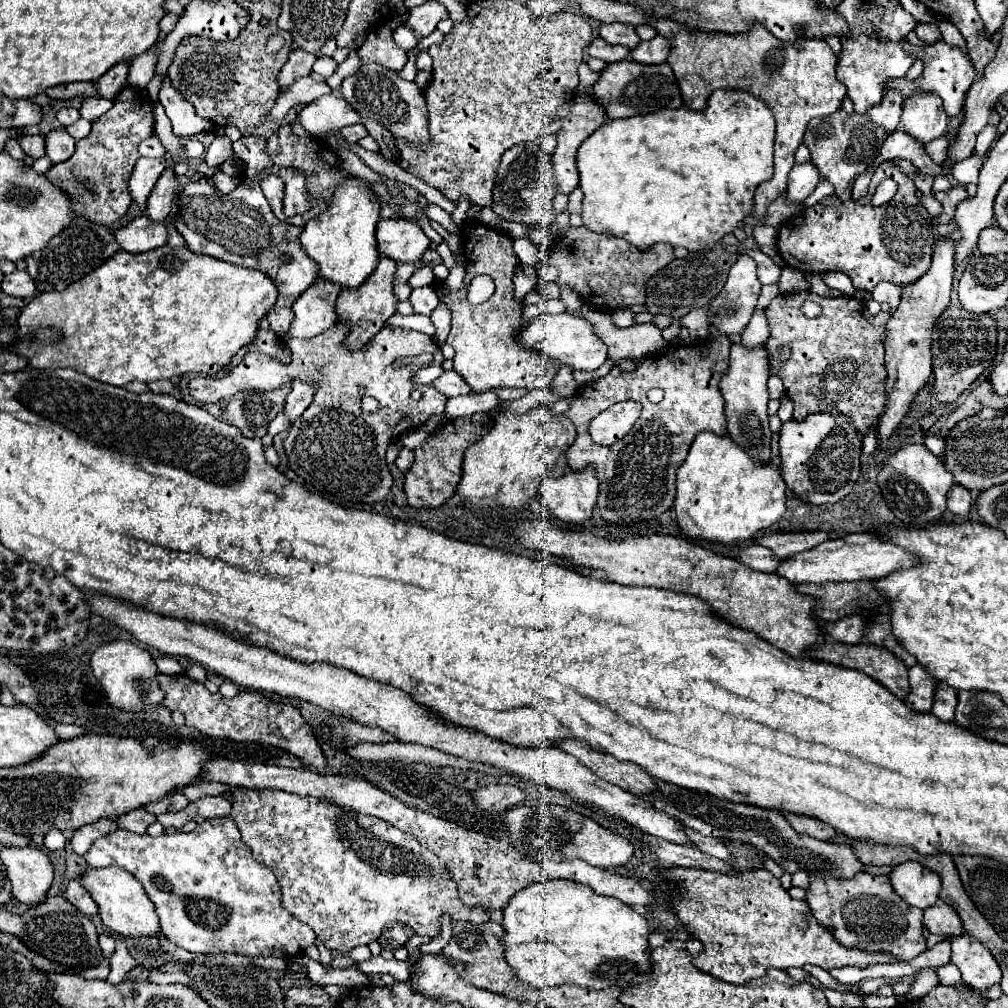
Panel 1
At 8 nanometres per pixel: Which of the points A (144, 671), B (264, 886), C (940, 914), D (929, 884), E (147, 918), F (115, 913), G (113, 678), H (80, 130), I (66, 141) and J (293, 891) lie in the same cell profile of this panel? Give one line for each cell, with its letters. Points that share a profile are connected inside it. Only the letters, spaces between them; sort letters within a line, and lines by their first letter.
A G
B
C
D
E F
H
I
J

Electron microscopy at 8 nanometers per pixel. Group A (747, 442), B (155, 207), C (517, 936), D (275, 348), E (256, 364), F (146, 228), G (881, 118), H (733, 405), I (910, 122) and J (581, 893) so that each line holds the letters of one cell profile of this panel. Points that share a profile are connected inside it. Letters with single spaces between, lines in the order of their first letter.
A H
B
C J
D
E
F
G
I

